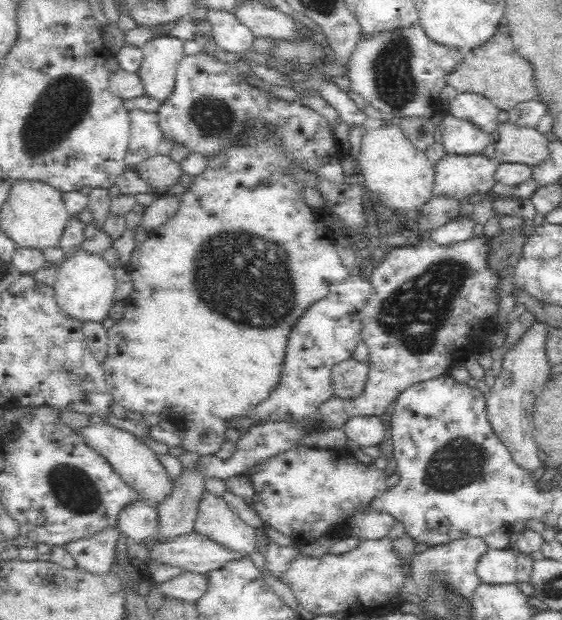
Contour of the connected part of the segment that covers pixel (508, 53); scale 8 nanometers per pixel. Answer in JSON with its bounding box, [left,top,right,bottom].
[445,20,538,111]

